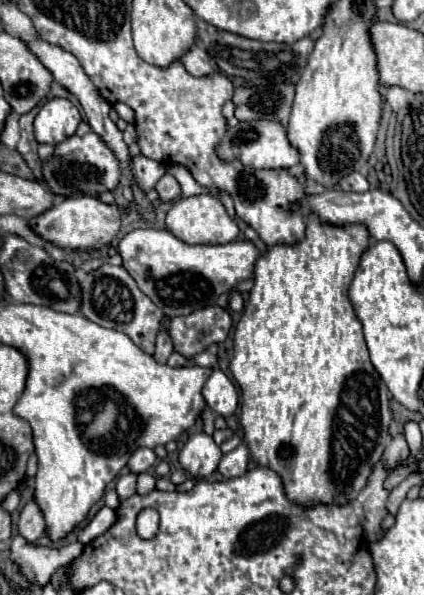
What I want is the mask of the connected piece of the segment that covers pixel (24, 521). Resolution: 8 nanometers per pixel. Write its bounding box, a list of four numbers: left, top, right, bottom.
[17,500,45,542]

